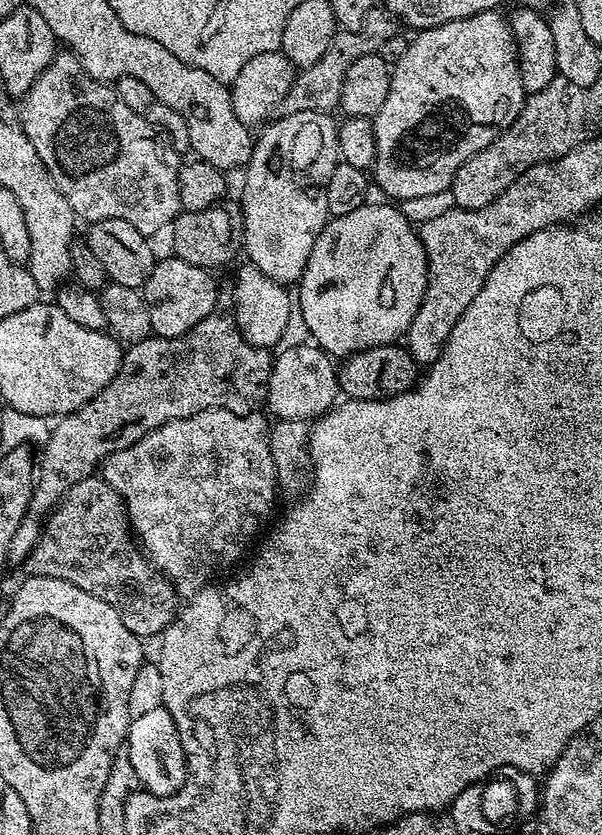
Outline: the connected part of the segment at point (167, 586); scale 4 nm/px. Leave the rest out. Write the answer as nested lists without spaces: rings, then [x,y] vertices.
[[[96,474],[73,486],[48,513],[38,542],[22,568],[28,576],[58,578],[86,590],[86,594],[94,594],[94,598],[102,598],[118,610],[126,630],[141,638],[159,637],[176,619],[175,586],[152,565],[134,539],[124,499]]]

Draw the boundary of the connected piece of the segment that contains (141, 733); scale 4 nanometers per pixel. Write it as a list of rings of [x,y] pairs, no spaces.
[[[162,706],[129,723],[126,751],[134,765],[137,785],[149,796],[173,796],[188,779],[188,763],[184,760],[178,726],[174,726],[174,718]]]

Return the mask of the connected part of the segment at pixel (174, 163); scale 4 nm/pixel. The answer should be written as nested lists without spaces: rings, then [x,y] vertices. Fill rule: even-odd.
[[[67,50],[57,51],[56,56],[50,62],[50,66],[46,66],[46,70],[42,70],[40,77],[32,83],[30,90],[19,101],[20,120],[18,119],[18,126],[26,134],[26,138],[30,138],[34,150],[38,150],[38,158],[42,158],[42,166],[46,166],[50,178],[54,178],[58,190],[62,190],[66,202],[70,202],[76,217],[88,224],[97,224],[106,218],[122,218],[122,222],[130,222],[130,226],[134,226],[134,230],[138,230],[143,236],[155,237],[155,232],[160,232],[163,228],[165,231],[182,211],[180,195],[178,194],[178,178],[180,177],[180,165],[182,163],[181,153],[174,150],[174,146],[168,141],[168,135],[155,128],[148,120],[147,115],[130,110],[130,106],[126,106],[126,102],[122,102],[122,98],[118,98],[115,87],[90,78],[84,75],[83,71],[75,70],[76,72],[72,72],[72,68],[75,69],[76,67],[76,58],[71,52]]]

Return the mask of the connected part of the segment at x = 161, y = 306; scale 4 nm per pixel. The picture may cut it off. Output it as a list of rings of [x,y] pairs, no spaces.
[[[175,254],[157,259],[150,270],[150,278],[142,289],[144,301],[150,310],[150,326],[153,333],[166,338],[181,336],[190,331],[202,318],[217,311],[216,280],[207,268],[199,268],[190,262],[180,260]]]

